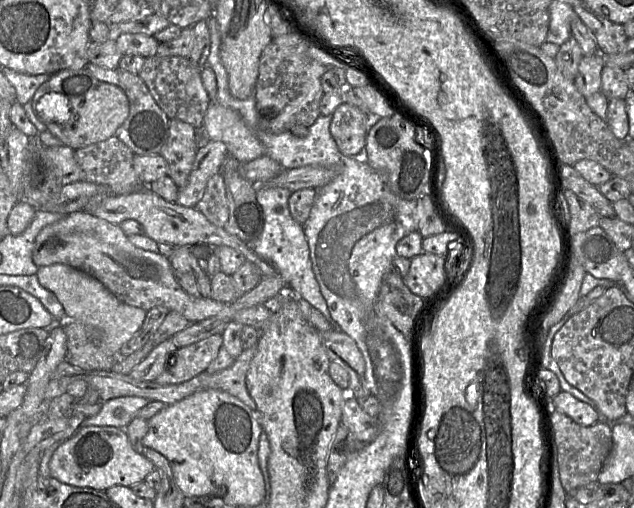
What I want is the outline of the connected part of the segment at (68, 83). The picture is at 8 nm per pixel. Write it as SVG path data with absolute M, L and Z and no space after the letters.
M87 68L64 69L51 75L35 92L31 104L47 130L73 150L117 135L129 114L129 100L118 86L98 80Z

